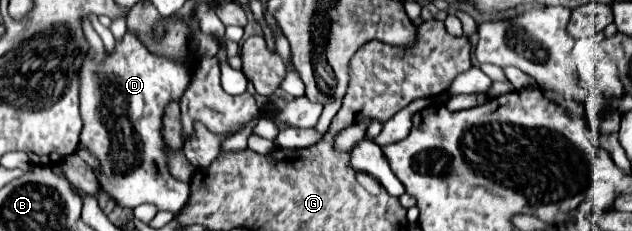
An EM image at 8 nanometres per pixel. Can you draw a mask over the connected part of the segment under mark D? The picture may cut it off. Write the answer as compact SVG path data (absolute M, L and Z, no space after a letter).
M126 32L122 40L116 40L114 50L106 52L102 62L94 60L92 50L86 54L80 70L80 116L84 122L80 144L98 160L100 168L94 174L100 190L116 204L136 208L148 202L158 210L178 214L188 202L188 184L168 172L168 154L172 150L162 136L162 118L166 106L178 102L186 86L190 86L194 62L200 62L200 58L190 46L180 60L150 54L136 32Z

